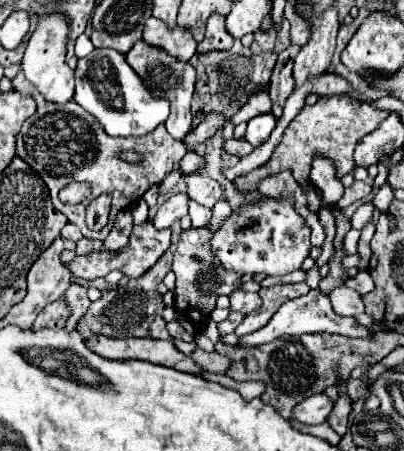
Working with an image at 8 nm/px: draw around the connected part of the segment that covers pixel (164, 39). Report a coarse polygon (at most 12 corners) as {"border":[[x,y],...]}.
{"border":[[146,21],[142,41],[190,61],[198,45],[188,31]]}

